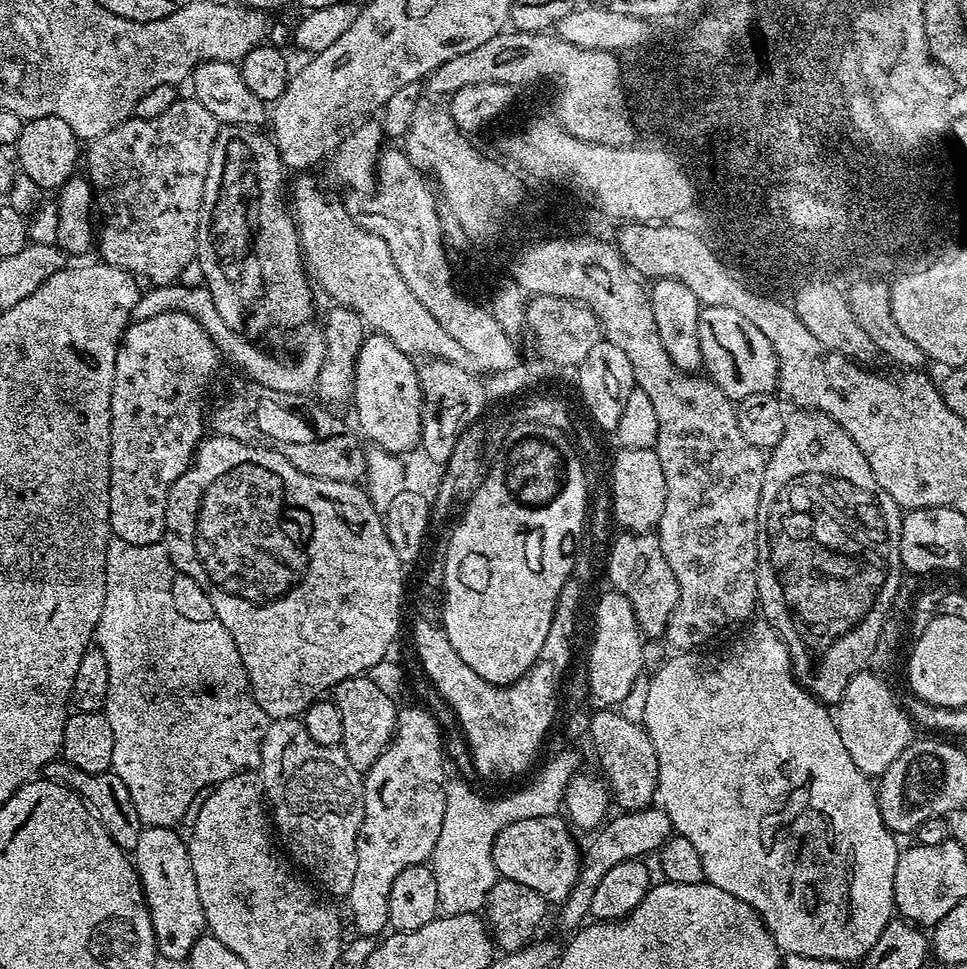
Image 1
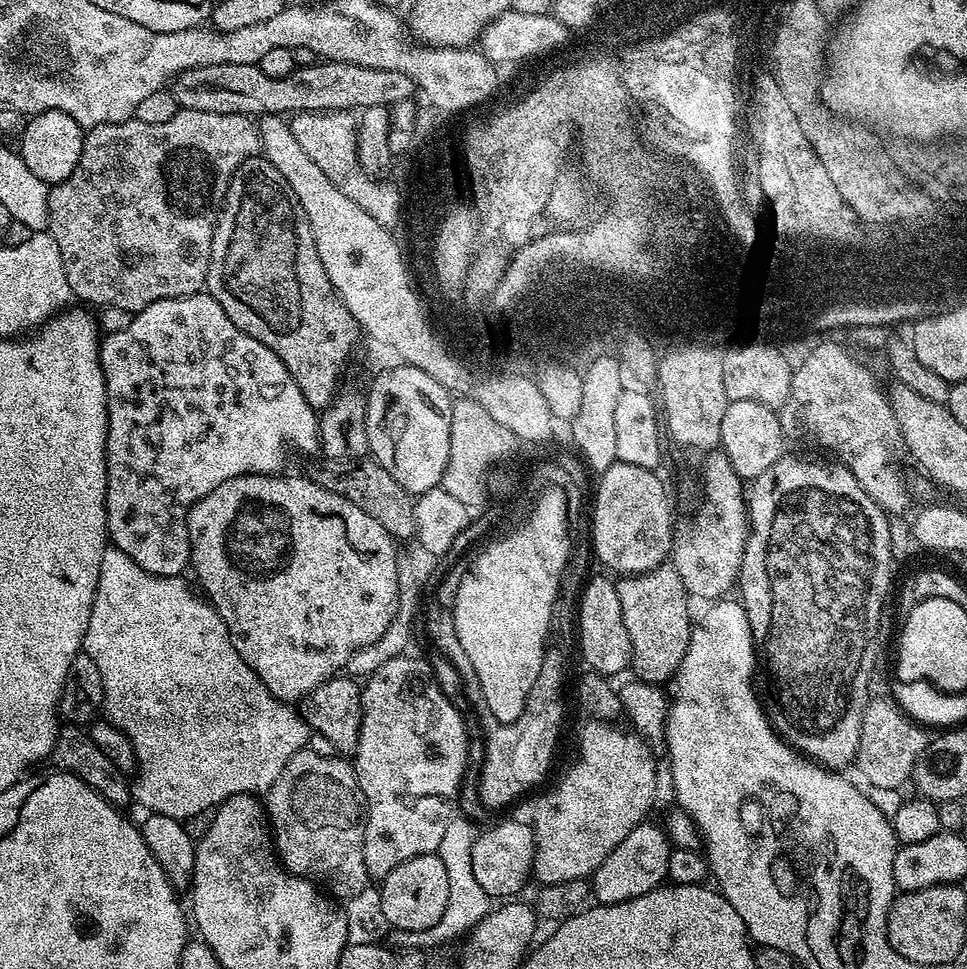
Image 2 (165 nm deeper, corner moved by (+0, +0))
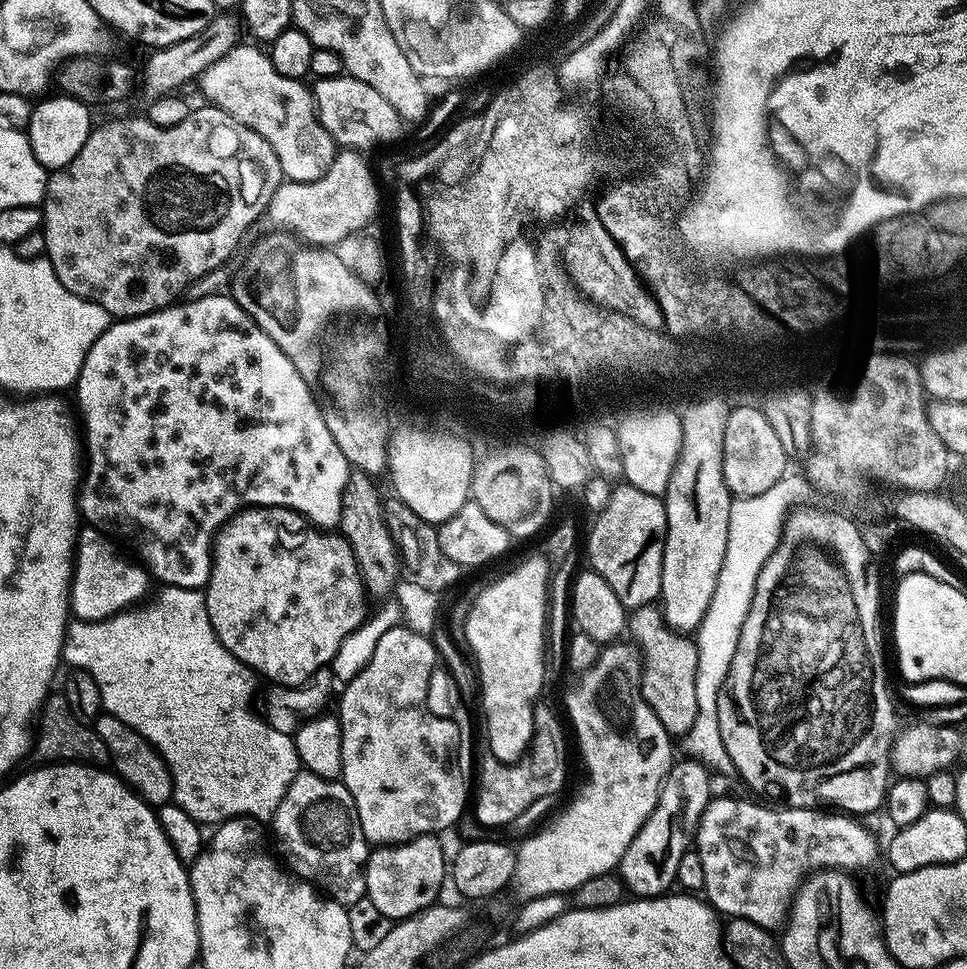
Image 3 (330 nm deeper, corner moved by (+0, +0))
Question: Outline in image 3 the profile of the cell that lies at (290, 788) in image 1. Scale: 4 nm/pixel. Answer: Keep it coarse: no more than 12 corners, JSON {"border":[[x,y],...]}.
{"border":[[297,772],[270,827],[299,879],[366,896],[370,845],[343,782]]}

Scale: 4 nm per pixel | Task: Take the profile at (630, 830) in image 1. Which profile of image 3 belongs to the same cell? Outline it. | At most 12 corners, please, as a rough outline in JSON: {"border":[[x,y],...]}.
{"border":[[708,801],[694,830],[717,913],[769,930],[809,874],[875,838],[820,808]]}

